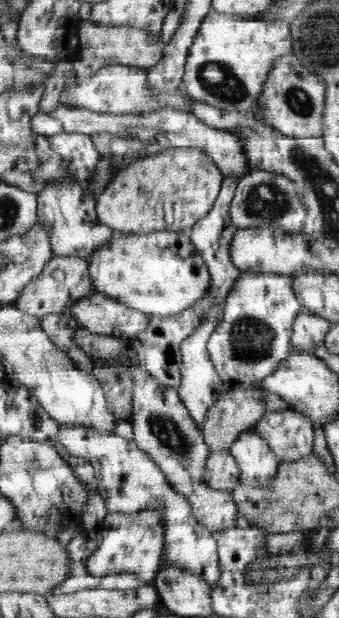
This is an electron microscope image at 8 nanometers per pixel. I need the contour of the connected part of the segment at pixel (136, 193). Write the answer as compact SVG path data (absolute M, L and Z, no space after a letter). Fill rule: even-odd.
M169 147L153 151L137 162L123 168L112 179L107 189L99 196L96 211L102 224L113 228L117 233L145 235L153 232L188 231L200 219L213 210L223 189L224 173L215 161L199 147Z

